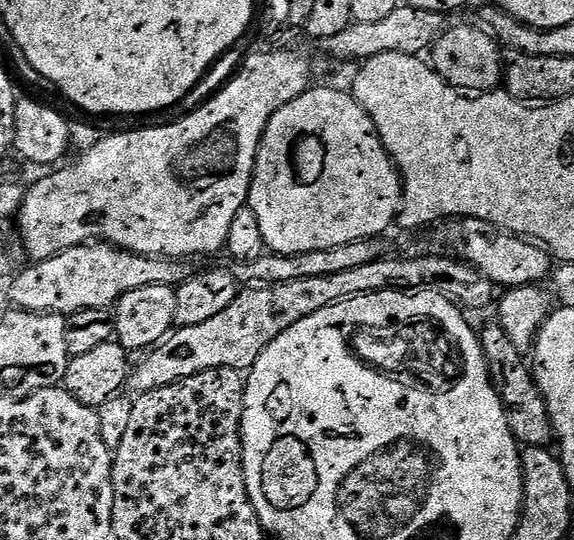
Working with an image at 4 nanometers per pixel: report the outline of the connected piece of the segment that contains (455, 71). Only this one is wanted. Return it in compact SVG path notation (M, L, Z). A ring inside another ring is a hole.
M460 22L457 26L449 25L441 32L438 41L433 44L430 51L430 65L442 80L446 80L449 86L455 86L461 92L491 92L503 83L505 55L499 42L495 42L478 24L472 26L468 22Z

